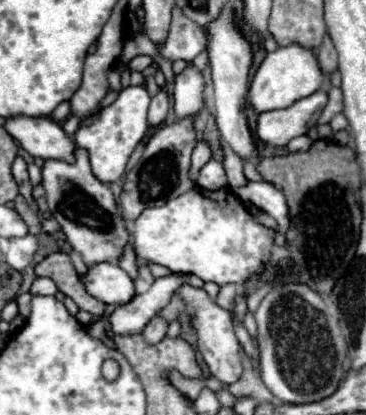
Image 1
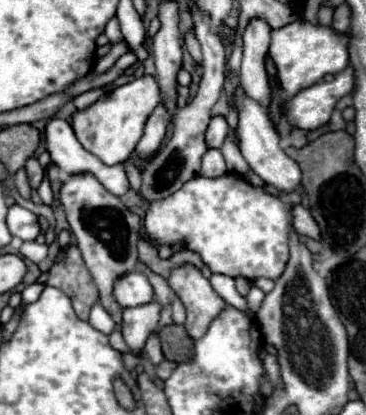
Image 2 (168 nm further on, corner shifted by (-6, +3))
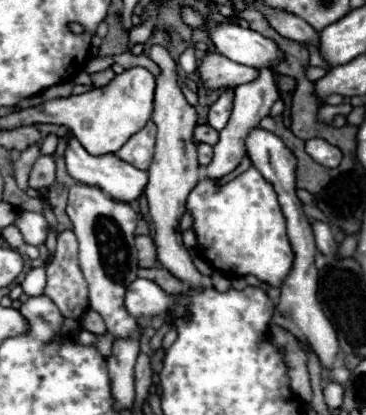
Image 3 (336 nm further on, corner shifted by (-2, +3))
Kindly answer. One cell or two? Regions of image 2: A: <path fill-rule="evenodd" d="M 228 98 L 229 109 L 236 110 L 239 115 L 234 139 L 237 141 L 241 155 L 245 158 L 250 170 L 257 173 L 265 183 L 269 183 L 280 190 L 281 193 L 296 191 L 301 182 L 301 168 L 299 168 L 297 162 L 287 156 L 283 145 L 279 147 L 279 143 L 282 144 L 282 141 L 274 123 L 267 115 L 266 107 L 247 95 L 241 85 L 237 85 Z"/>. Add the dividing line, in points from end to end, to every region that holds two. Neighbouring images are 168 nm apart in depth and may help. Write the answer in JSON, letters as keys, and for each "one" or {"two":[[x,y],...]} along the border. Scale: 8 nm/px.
{"A":"one"}

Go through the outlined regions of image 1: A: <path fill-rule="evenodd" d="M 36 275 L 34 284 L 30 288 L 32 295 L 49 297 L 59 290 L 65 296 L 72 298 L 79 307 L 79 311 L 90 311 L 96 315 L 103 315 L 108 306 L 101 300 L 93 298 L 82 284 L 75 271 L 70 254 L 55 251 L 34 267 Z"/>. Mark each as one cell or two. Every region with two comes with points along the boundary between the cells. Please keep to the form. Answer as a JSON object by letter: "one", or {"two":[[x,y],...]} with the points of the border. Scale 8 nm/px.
{"A":{"two":[[36,277],[49,277],[58,289]]}}

